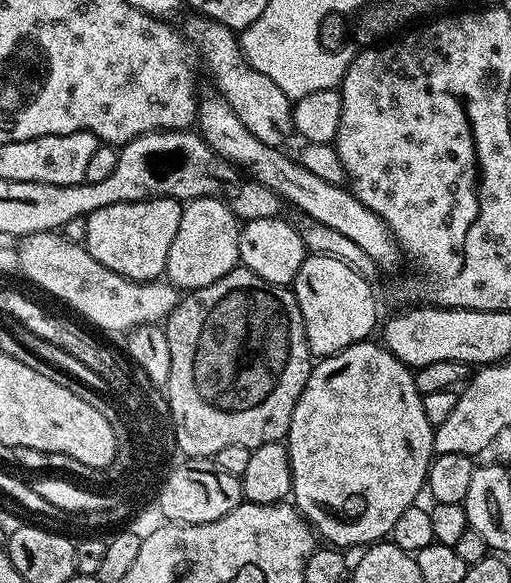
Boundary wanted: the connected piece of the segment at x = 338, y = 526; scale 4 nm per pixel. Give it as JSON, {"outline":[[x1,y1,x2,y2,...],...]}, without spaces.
{"outline":[[364,341,354,343,341,349,335,355,324,355,312,366,309,381,305,381,305,389,293,409,293,417,289,421,289,429,285,440,291,466,291,494,293,506,311,525,311,530,324,544,348,549,378,543,390,536,393,525,397,525,397,517,405,513,405,509,416,506,415,499,424,490,427,481,427,470,431,468,431,461,435,455,435,427,425,417,423,396,419,394,415,384,412,368,406,367,393,352,388,351,379,341]]}

